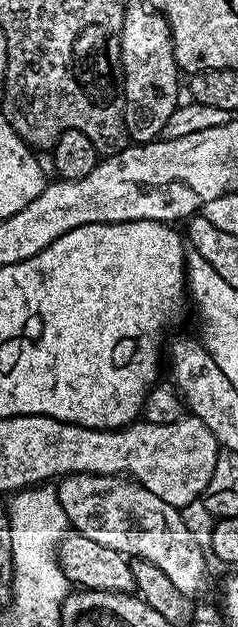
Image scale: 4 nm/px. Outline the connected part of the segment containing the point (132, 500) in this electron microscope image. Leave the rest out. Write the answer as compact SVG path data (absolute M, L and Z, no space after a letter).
M67 473L57 482L56 492L60 499L60 507L64 507L64 515L72 526L73 532L82 533L95 543L104 543L104 547L112 547L112 551L120 551L127 558L147 560L154 564L171 579L177 590L187 594L191 599L206 589L206 557L201 545L198 545L188 528L184 527L179 509L164 503L164 499L152 495L138 482L125 476L109 477L95 473Z

